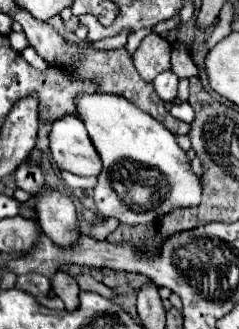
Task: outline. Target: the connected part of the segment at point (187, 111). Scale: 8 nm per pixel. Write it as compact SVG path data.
M181 102L180 105L178 105L178 107L179 109L177 108L177 110L171 109L171 115L181 121L191 124L194 119L194 110L192 106L189 104L189 102Z

